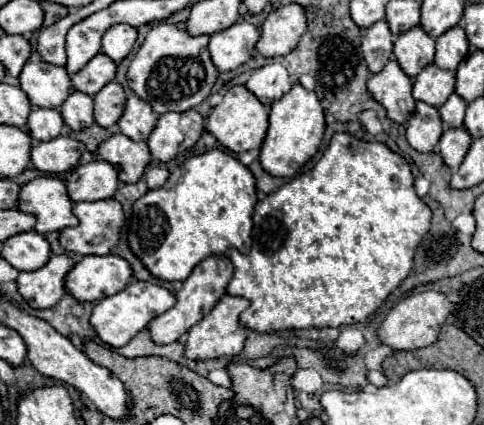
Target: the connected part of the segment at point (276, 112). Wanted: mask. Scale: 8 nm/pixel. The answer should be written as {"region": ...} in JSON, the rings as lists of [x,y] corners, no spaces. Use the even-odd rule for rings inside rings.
{"region":[[[296,82],[284,98],[270,106],[270,126],[260,148],[260,164],[272,176],[294,176],[316,154],[324,136],[324,108],[312,90]]]}

